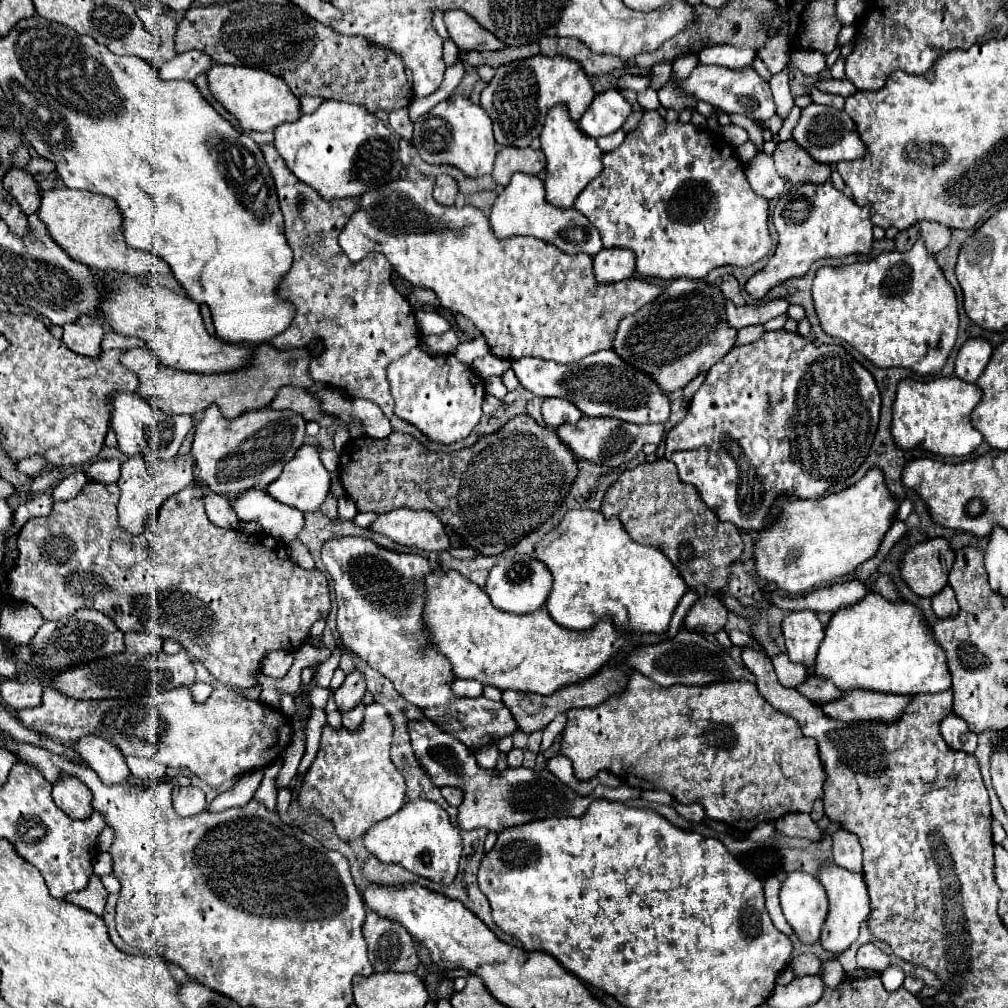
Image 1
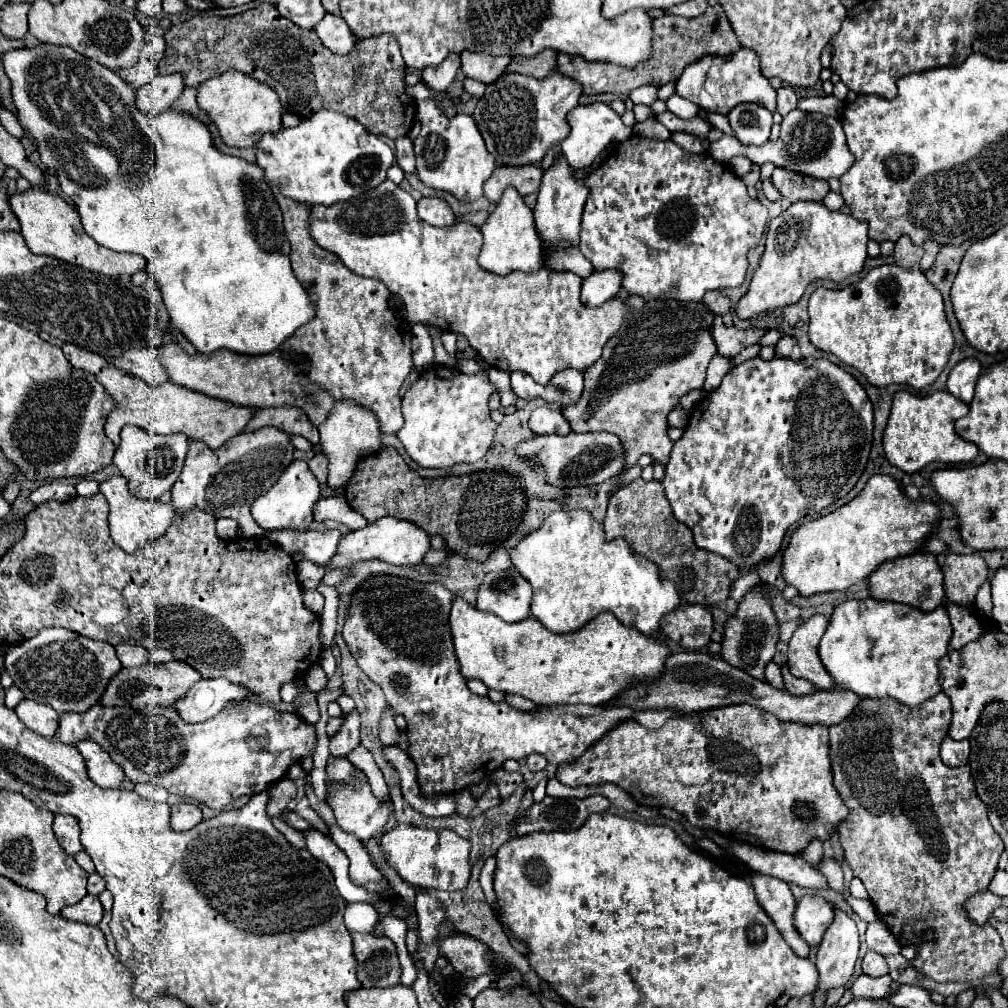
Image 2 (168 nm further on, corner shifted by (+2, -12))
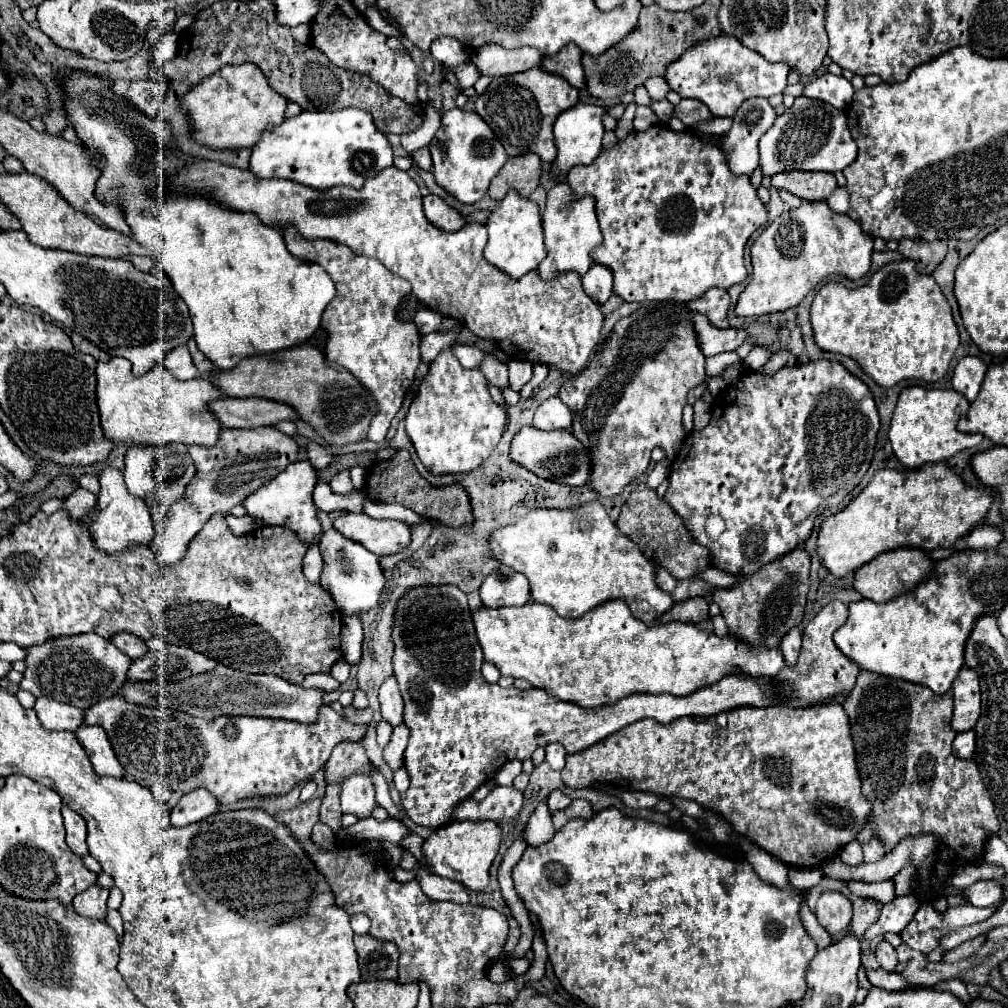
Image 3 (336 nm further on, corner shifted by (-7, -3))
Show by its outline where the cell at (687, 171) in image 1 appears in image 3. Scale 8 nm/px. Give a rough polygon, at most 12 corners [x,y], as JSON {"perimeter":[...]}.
{"perimeter":[[663,123],[567,173],[625,301],[747,277],[769,209]]}

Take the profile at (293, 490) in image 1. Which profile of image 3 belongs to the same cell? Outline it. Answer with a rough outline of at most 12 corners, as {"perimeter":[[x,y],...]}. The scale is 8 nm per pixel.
{"perimeter":[[291,463],[245,499],[263,525],[291,529],[307,547],[323,533],[313,503],[317,469]]}

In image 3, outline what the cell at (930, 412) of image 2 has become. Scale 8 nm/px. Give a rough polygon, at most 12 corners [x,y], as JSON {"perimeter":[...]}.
{"perimeter":[[905,387],[889,441],[911,469],[977,447],[955,389]]}

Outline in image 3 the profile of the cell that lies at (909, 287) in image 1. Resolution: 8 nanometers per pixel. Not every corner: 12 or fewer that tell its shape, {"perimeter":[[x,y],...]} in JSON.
{"perimeter":[[911,259],[823,285],[821,349],[881,387],[939,381],[959,347],[947,297]]}

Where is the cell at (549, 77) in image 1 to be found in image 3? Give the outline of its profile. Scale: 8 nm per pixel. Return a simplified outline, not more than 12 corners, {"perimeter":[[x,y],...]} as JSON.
{"perimeter":[[543,69],[495,77],[475,111],[509,157],[557,157],[579,89]]}

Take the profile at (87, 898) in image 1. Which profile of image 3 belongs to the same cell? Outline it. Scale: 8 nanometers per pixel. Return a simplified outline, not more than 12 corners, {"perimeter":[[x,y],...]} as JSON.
{"perimeter":[[93,885],[73,899],[83,917],[105,919],[107,889]]}

